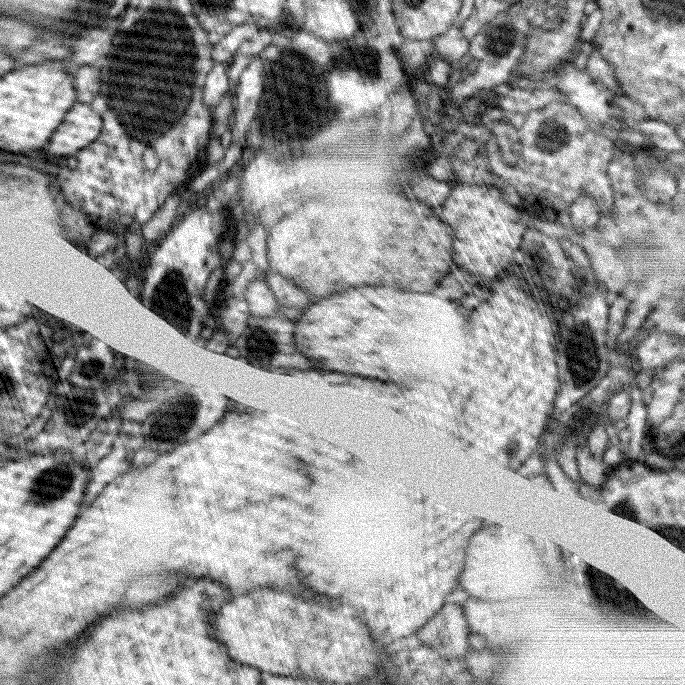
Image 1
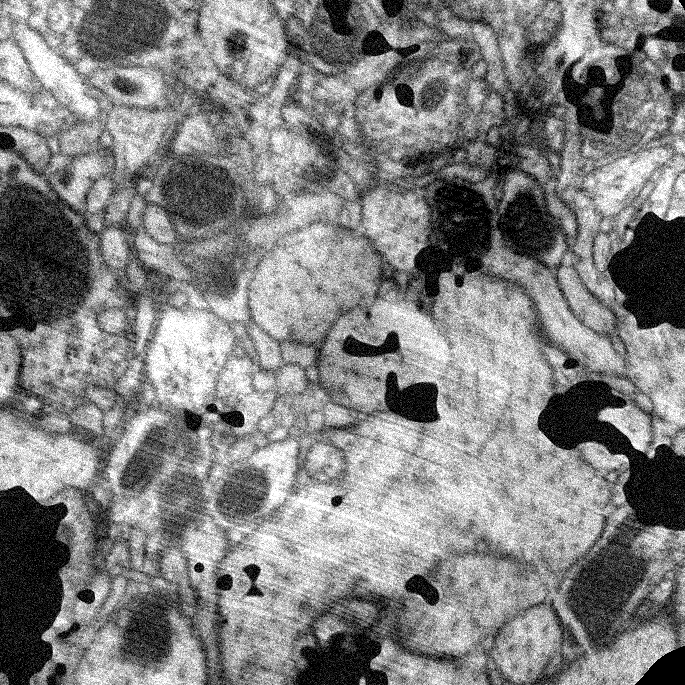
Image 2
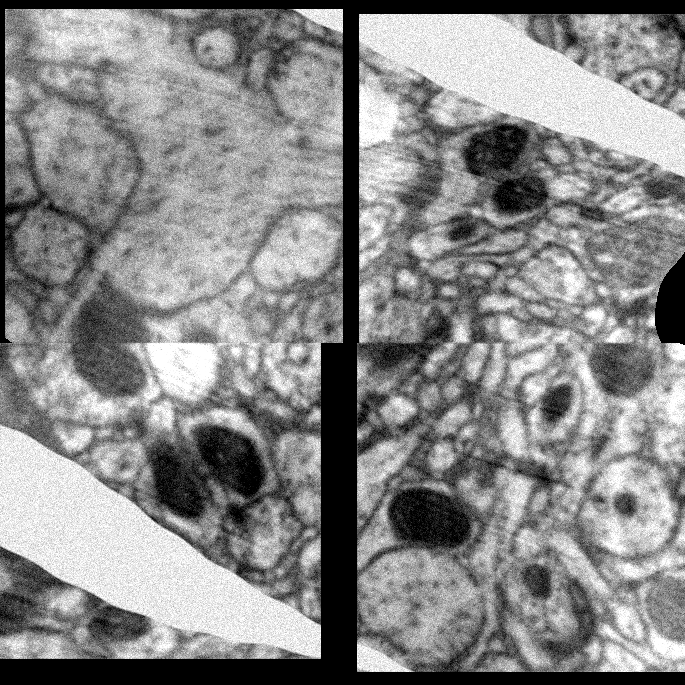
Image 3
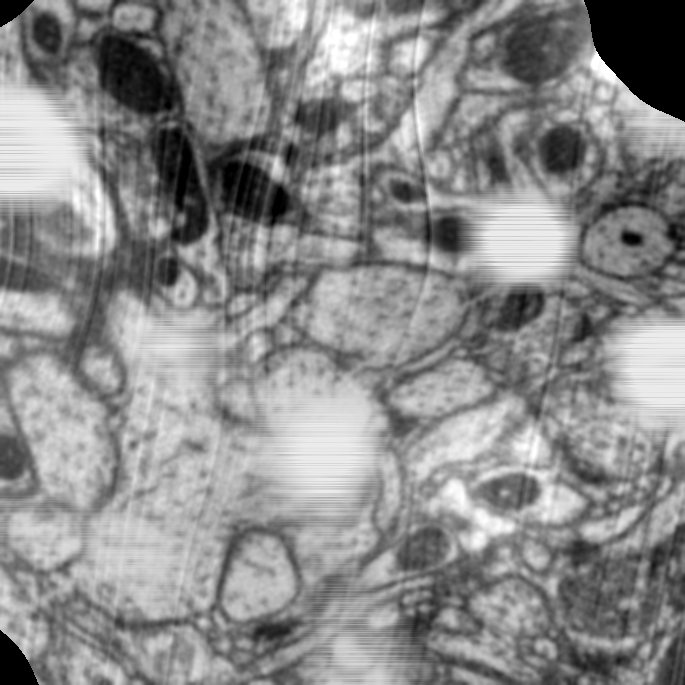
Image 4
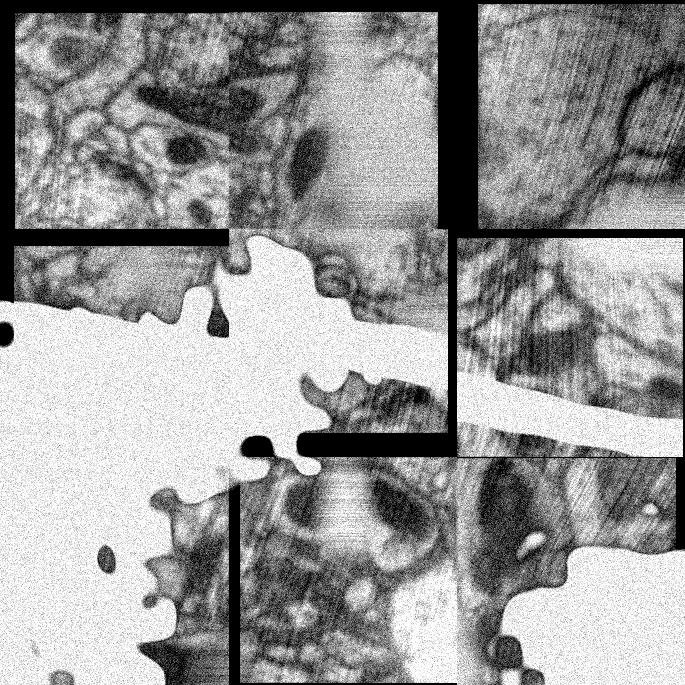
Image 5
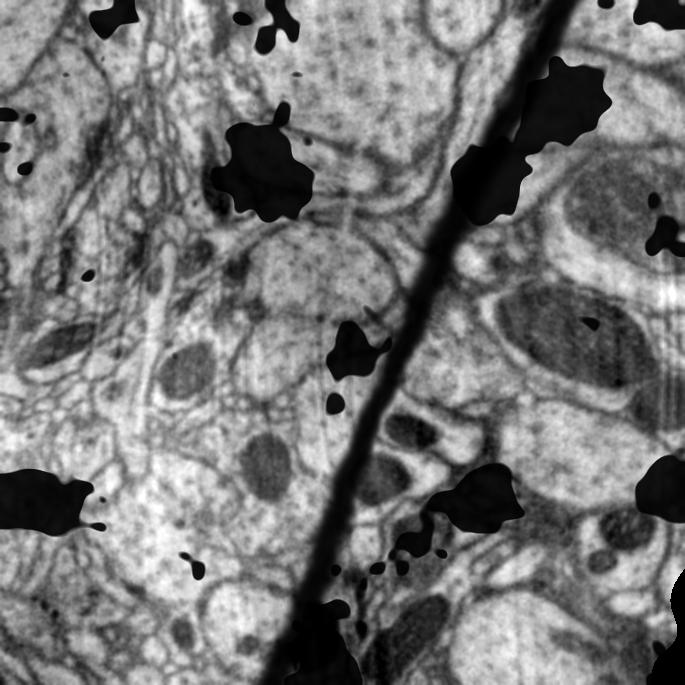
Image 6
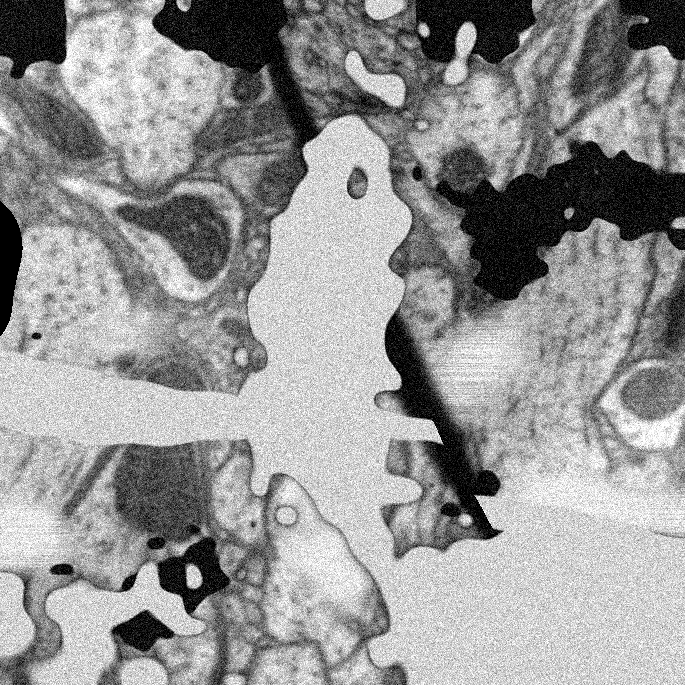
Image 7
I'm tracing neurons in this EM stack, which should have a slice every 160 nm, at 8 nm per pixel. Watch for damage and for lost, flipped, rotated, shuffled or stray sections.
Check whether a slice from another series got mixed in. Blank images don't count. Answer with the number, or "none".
7

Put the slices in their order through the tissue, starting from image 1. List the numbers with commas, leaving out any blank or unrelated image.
1, 2, 3, 4, 5, 6

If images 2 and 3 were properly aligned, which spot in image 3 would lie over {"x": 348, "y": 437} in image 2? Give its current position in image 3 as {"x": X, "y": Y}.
{"x": 247, "y": 64}

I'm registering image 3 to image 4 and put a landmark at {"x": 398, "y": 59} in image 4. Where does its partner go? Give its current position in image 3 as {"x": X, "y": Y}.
{"x": 413, "y": 348}

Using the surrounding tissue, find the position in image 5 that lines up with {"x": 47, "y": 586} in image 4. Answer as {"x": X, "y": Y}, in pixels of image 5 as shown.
{"x": 665, "y": 51}

